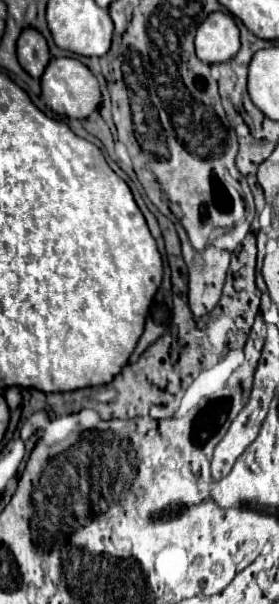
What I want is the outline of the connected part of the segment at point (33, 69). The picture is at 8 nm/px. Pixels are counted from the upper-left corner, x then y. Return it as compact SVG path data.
M23 29L17 39L17 59L33 79L39 79L51 59L45 37L35 29Z

